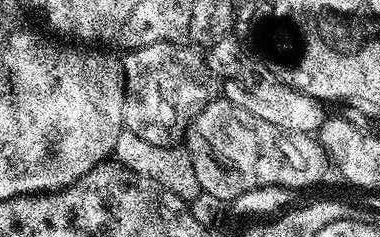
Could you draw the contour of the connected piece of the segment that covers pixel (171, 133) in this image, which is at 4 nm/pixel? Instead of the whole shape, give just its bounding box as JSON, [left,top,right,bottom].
[122,42,217,146]

